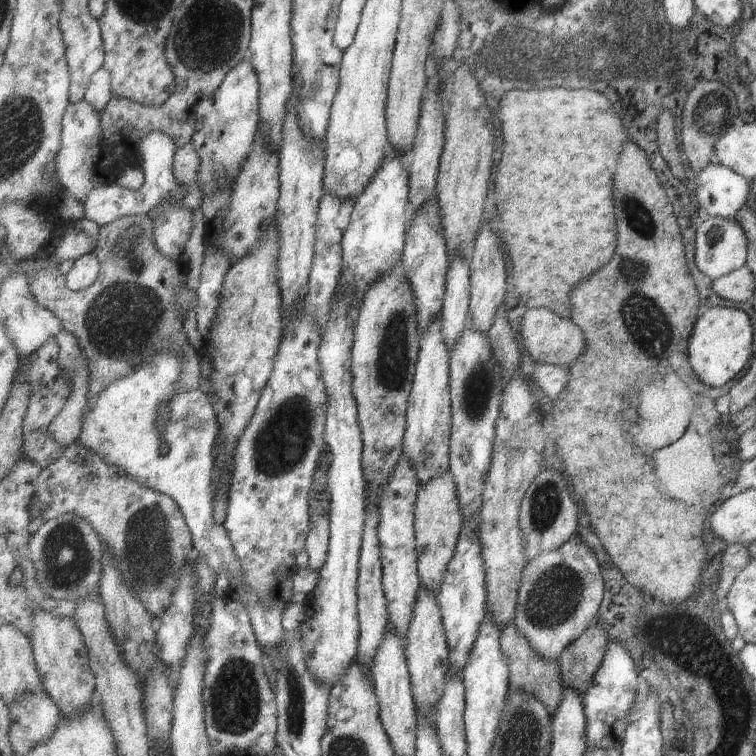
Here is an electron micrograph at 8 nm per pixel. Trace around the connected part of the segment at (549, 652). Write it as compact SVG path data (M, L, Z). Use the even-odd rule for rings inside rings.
M569 539L557 550L536 556L524 568L524 578L520 582L519 600L516 606L516 618L512 624L528 639L532 649L538 655L551 661L559 660L567 646L589 627L589 622L595 616L599 616L597 608L603 594L603 581L599 570L591 549L587 550L585 546L581 546L573 539Z

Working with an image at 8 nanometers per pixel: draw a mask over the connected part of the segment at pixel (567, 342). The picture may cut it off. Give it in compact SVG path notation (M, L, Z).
M544 308L526 311L520 321L520 333L524 339L525 348L535 364L567 366L571 364L571 360L577 360L577 356L581 356L587 344L575 323Z

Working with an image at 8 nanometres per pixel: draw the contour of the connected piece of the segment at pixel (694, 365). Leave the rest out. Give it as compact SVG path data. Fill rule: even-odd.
M706 307L693 323L686 353L689 366L707 388L719 388L733 380L753 355L754 335L748 316L729 307Z

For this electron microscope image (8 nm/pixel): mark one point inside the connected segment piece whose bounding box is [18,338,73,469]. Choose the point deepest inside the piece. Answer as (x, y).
(50, 392)

